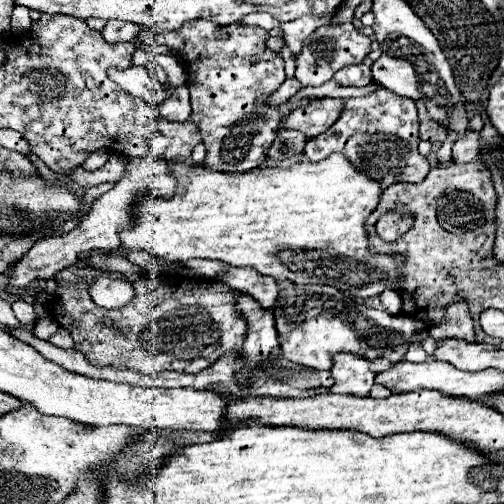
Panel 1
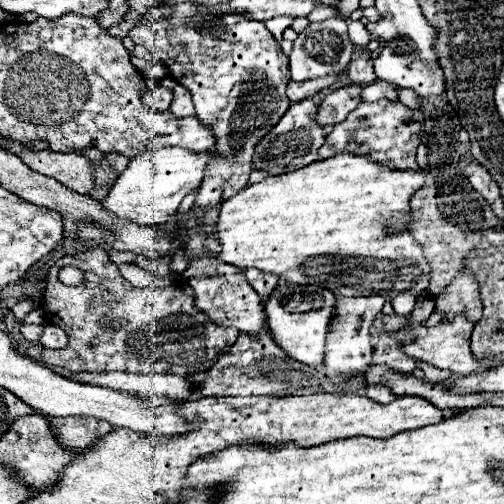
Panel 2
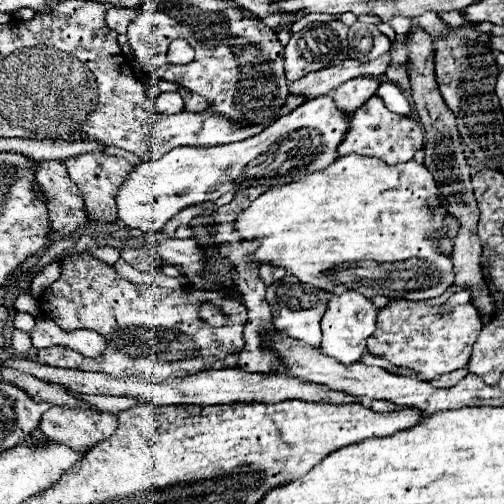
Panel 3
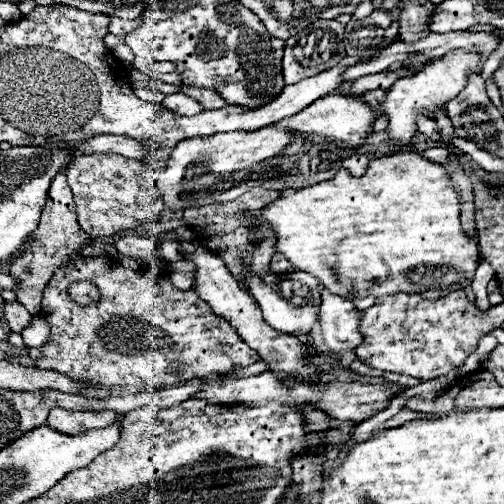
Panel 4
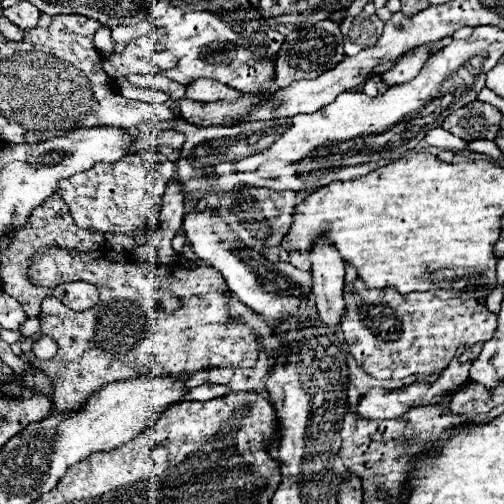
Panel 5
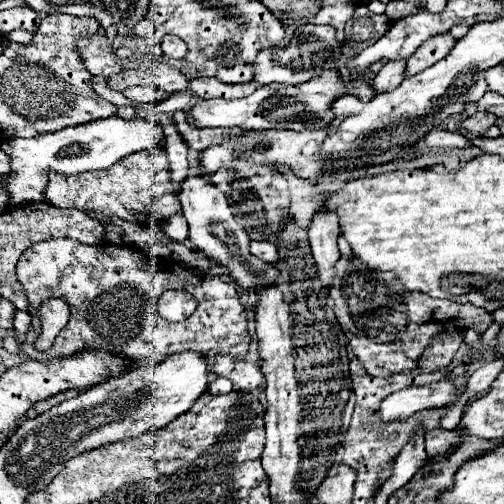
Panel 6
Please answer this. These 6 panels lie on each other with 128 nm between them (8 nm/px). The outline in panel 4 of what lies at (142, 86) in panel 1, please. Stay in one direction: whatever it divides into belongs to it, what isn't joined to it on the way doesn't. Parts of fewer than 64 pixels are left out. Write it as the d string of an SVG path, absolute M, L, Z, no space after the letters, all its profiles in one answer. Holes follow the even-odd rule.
M180 92L168 94L164 98L164 108L168 108L174 114L180 114L180 116L194 116L194 114L198 114L202 110L202 106L196 100L188 98L188 96L180 94Z

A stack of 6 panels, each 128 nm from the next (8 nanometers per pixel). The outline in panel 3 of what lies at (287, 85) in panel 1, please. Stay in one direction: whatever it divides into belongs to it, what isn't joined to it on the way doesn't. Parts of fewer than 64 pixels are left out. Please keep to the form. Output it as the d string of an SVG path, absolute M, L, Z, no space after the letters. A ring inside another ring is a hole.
M382 56L372 62L360 62L360 60L346 58L334 64L332 68L322 68L318 72L310 72L308 76L296 82L290 82L288 90L292 96L304 96L306 100L318 98L324 94L332 94L340 84L344 84L350 78L358 78L358 76L380 78L386 72L386 68L388 68L388 56Z

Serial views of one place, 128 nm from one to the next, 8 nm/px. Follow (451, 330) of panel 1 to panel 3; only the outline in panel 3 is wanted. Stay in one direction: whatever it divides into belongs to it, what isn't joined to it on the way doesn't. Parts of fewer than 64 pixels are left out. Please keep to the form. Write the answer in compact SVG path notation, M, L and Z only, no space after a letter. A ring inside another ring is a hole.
M462 208L462 216L456 216L460 222L460 232L452 250L454 262L454 286L462 286L472 294L472 304L478 308L480 316L492 314L492 298L484 288L484 278L480 270L480 240L476 236L476 224L480 218L478 210Z

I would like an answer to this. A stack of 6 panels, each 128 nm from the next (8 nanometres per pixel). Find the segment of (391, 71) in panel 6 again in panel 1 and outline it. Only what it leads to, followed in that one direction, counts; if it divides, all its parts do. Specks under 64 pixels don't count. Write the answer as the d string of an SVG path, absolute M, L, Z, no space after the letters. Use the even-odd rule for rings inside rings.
M378 86L368 96L346 98L340 120L336 120L336 124L332 124L324 134L310 138L304 154L310 162L318 162L332 152L342 152L356 170L362 170L382 184L382 188L388 188L394 182L418 184L426 178L430 164L418 152L418 142L416 102Z

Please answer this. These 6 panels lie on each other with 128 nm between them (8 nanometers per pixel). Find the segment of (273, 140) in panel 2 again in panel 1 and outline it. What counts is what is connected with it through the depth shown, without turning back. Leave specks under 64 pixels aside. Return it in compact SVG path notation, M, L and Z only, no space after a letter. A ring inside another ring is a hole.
M280 126L280 132L278 132L274 144L270 146L270 158L284 160L284 156L292 156L296 152L302 152L306 140L308 138L304 134L296 132L296 130L286 130L284 126Z

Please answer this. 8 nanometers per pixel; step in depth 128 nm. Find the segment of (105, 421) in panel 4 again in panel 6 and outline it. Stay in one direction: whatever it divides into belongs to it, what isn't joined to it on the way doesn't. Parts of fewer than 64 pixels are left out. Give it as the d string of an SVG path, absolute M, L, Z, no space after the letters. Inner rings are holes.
M58 238L48 242L36 242L18 260L16 274L30 300L32 328L26 332L22 350L32 360L56 360L76 356L84 350L104 350L130 362L130 366L156 364L178 352L224 354L234 360L242 360L250 352L248 320L240 294L232 276L228 274L194 274L184 268L168 268L154 264L150 256L136 256L136 248L98 244L88 246L72 238ZM162 290L188 290L194 294L198 308L184 322L166 322L156 310L156 300ZM50 296L62 296L72 308L68 326L56 336L54 346L48 352L36 352L34 340L38 338L42 324L38 308L42 300Z

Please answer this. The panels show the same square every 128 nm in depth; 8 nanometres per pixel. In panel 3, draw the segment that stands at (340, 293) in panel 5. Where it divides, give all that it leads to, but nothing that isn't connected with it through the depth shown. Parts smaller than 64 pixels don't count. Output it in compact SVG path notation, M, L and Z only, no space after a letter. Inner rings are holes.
M346 290L340 296L332 296L322 318L322 334L324 334L322 350L344 366L358 362L366 352L368 336L376 330L376 316L378 308L372 304L372 300L368 300L360 292Z

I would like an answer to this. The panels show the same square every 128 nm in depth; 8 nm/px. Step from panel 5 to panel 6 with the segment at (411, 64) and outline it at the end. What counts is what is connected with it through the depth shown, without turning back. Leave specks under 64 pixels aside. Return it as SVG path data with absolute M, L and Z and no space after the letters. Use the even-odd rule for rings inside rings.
M442 34L442 36L436 36L436 38L430 38L426 40L408 60L406 60L406 70L404 70L404 76L414 76L418 72L422 72L424 68L436 64L438 60L442 60L454 46L454 38L450 34Z

